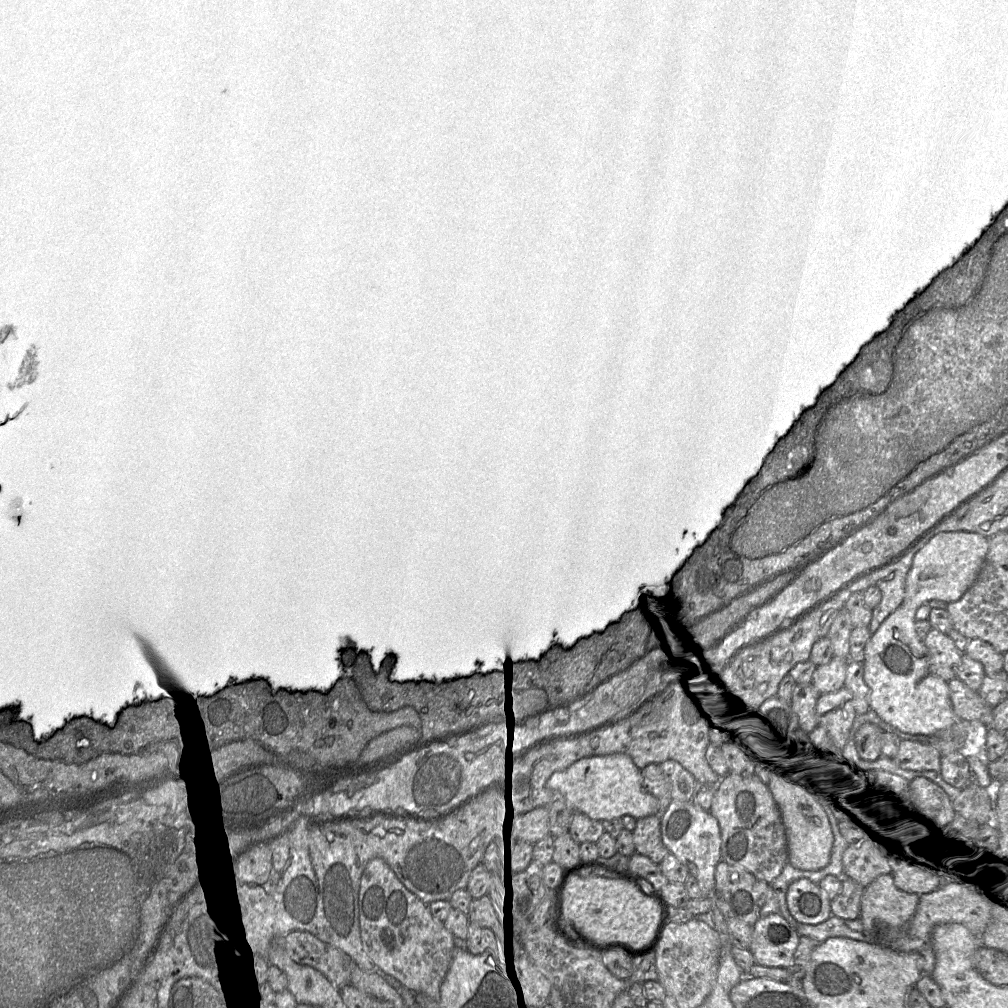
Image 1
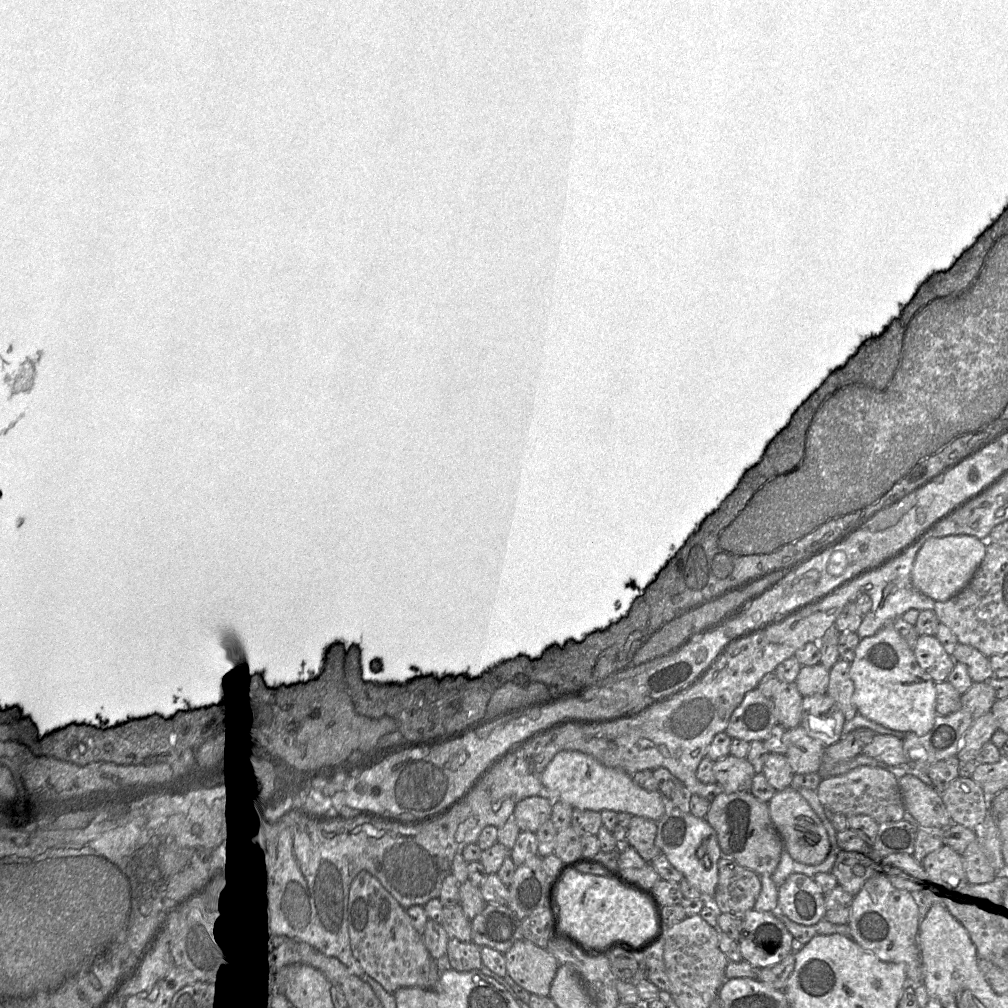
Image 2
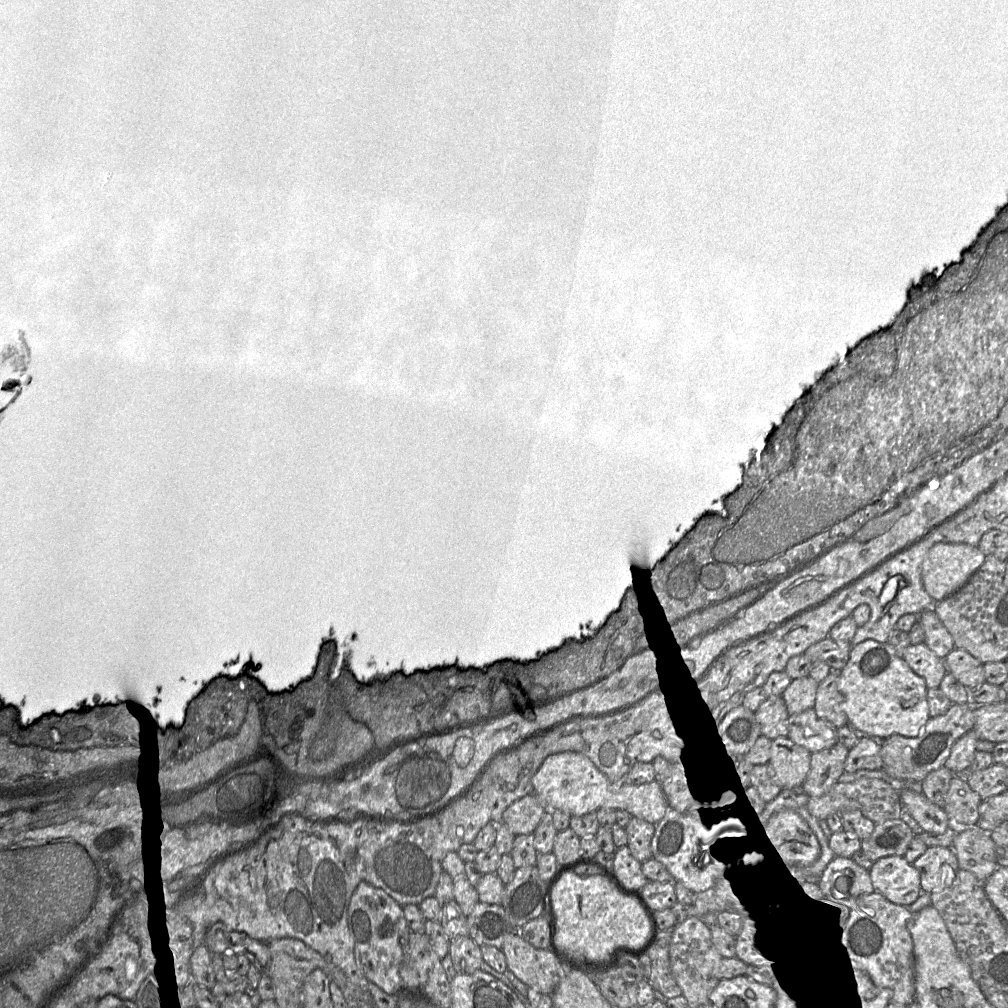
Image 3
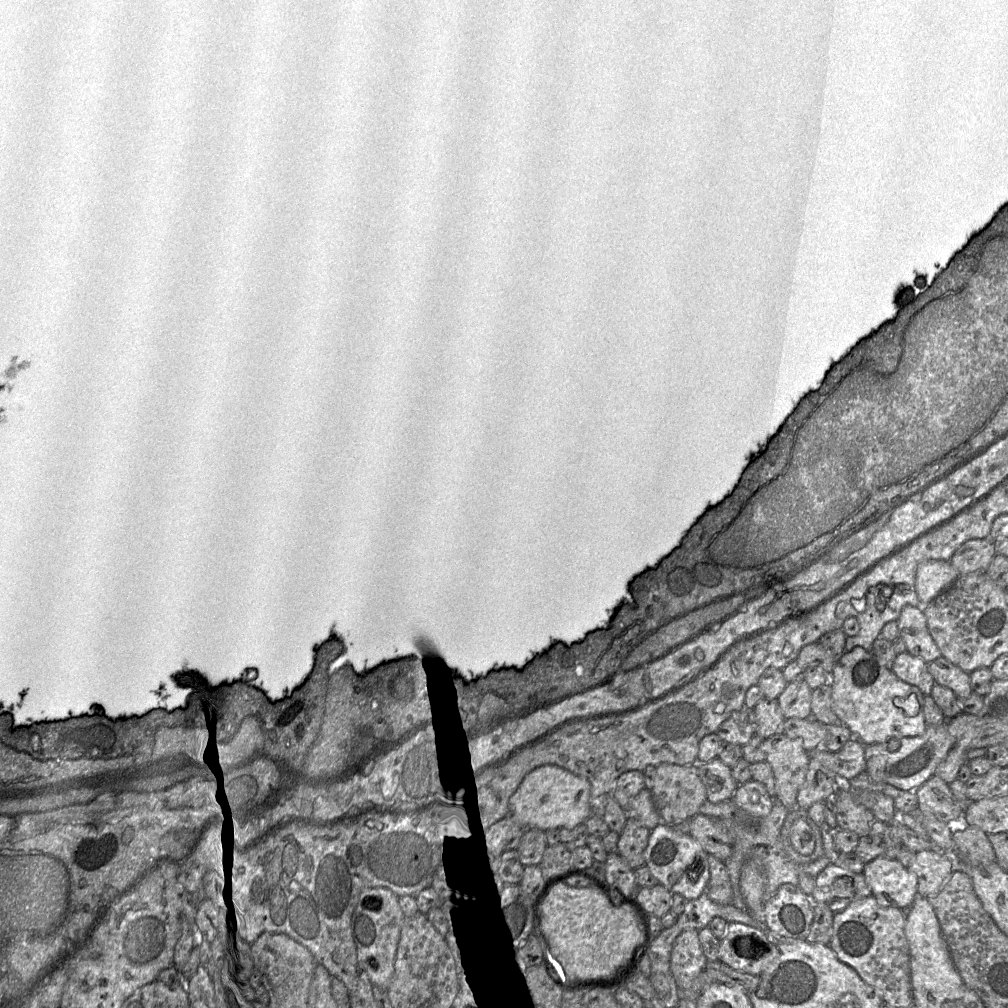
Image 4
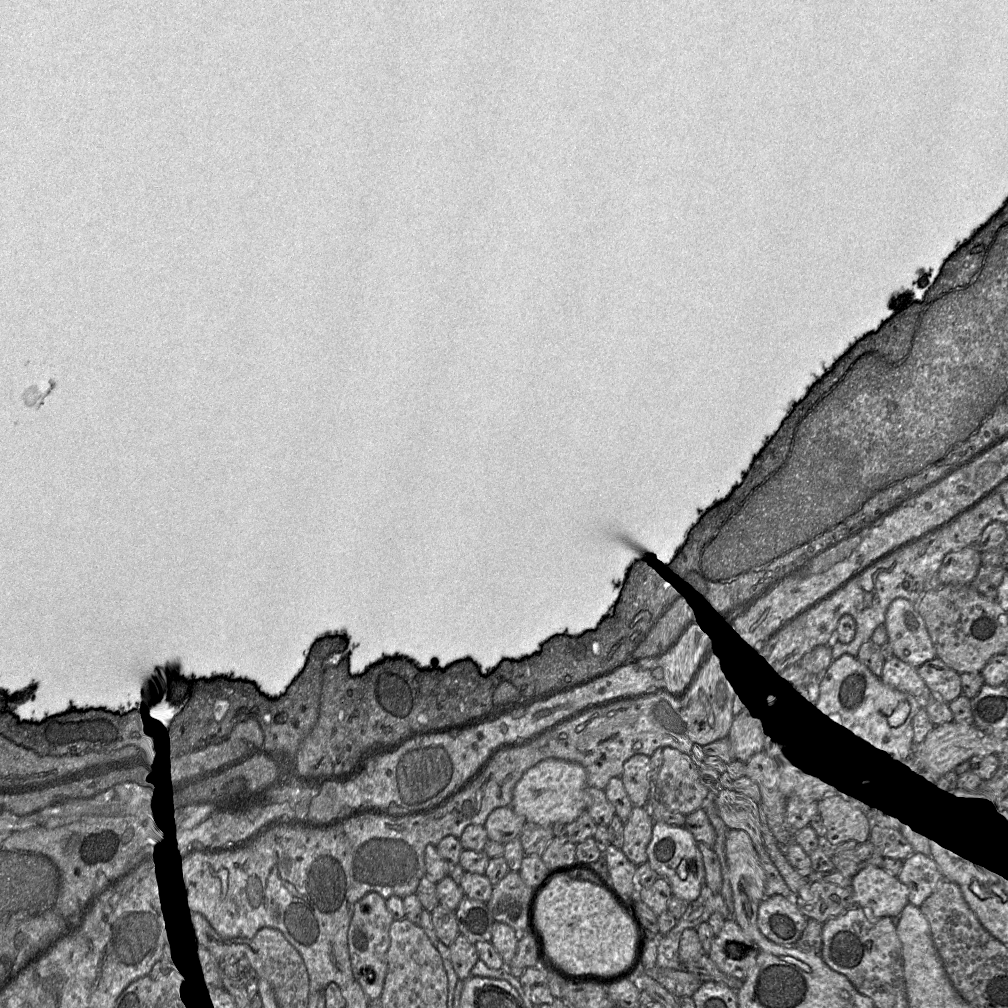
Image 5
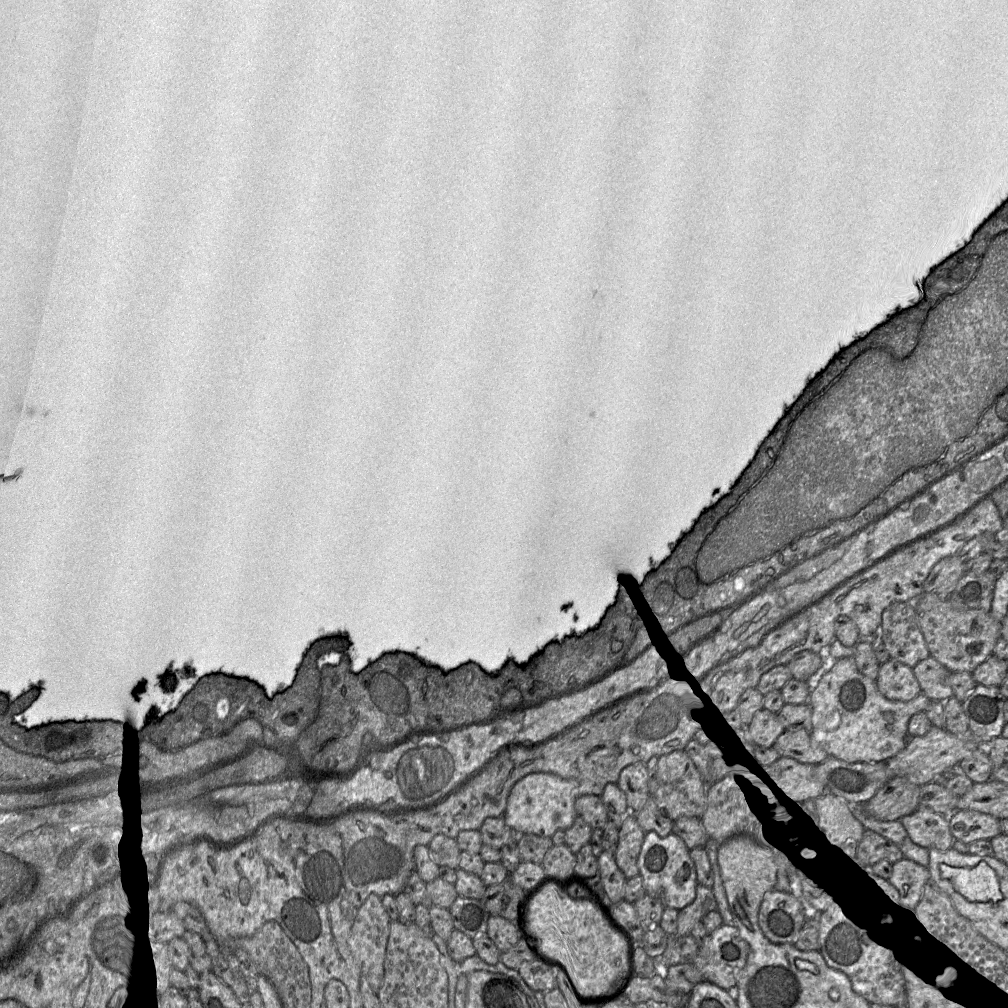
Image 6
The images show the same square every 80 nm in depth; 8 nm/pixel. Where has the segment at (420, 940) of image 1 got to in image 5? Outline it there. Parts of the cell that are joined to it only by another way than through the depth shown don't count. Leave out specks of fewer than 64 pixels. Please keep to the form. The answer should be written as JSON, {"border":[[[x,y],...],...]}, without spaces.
{"border":[[[369,892],[354,906],[348,929],[348,947],[352,971],[369,1000],[378,1002],[387,974],[387,953],[390,946],[390,927],[394,921],[386,907],[386,899],[376,892]]]}

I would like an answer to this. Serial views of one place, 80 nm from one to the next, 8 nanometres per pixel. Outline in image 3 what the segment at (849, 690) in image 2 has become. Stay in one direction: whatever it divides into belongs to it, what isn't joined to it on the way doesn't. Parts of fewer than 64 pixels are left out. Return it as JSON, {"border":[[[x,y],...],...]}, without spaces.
{"border":[[[831,672],[824,681],[819,683],[813,708],[820,718],[837,729],[847,724],[847,716],[843,711],[843,696],[839,691],[838,672]]]}

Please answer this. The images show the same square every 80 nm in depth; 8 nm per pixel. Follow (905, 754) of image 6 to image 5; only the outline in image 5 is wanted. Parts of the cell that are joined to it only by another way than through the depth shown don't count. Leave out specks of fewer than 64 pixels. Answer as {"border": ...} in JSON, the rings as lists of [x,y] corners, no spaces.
{"border":[[[954,721],[934,726],[918,745],[919,773],[930,779],[936,773],[955,771],[962,762],[970,760],[973,756],[998,755],[1005,737],[1005,733],[994,735],[974,725],[962,725]]]}

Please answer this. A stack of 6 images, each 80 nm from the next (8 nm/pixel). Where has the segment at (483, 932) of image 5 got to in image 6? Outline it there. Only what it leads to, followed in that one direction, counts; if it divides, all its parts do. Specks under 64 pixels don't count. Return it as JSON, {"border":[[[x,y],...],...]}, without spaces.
{"border":[[[458,896],[450,907],[454,928],[474,939],[487,933],[491,916],[481,900]]]}

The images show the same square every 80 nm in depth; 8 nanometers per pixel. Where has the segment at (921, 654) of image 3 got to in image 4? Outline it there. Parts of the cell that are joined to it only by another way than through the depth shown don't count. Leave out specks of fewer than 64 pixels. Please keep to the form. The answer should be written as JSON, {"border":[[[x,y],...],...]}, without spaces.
{"border":[[[904,651],[896,656],[891,670],[900,680],[917,687],[924,696],[928,696],[936,684],[928,671],[928,664],[923,659]]]}

